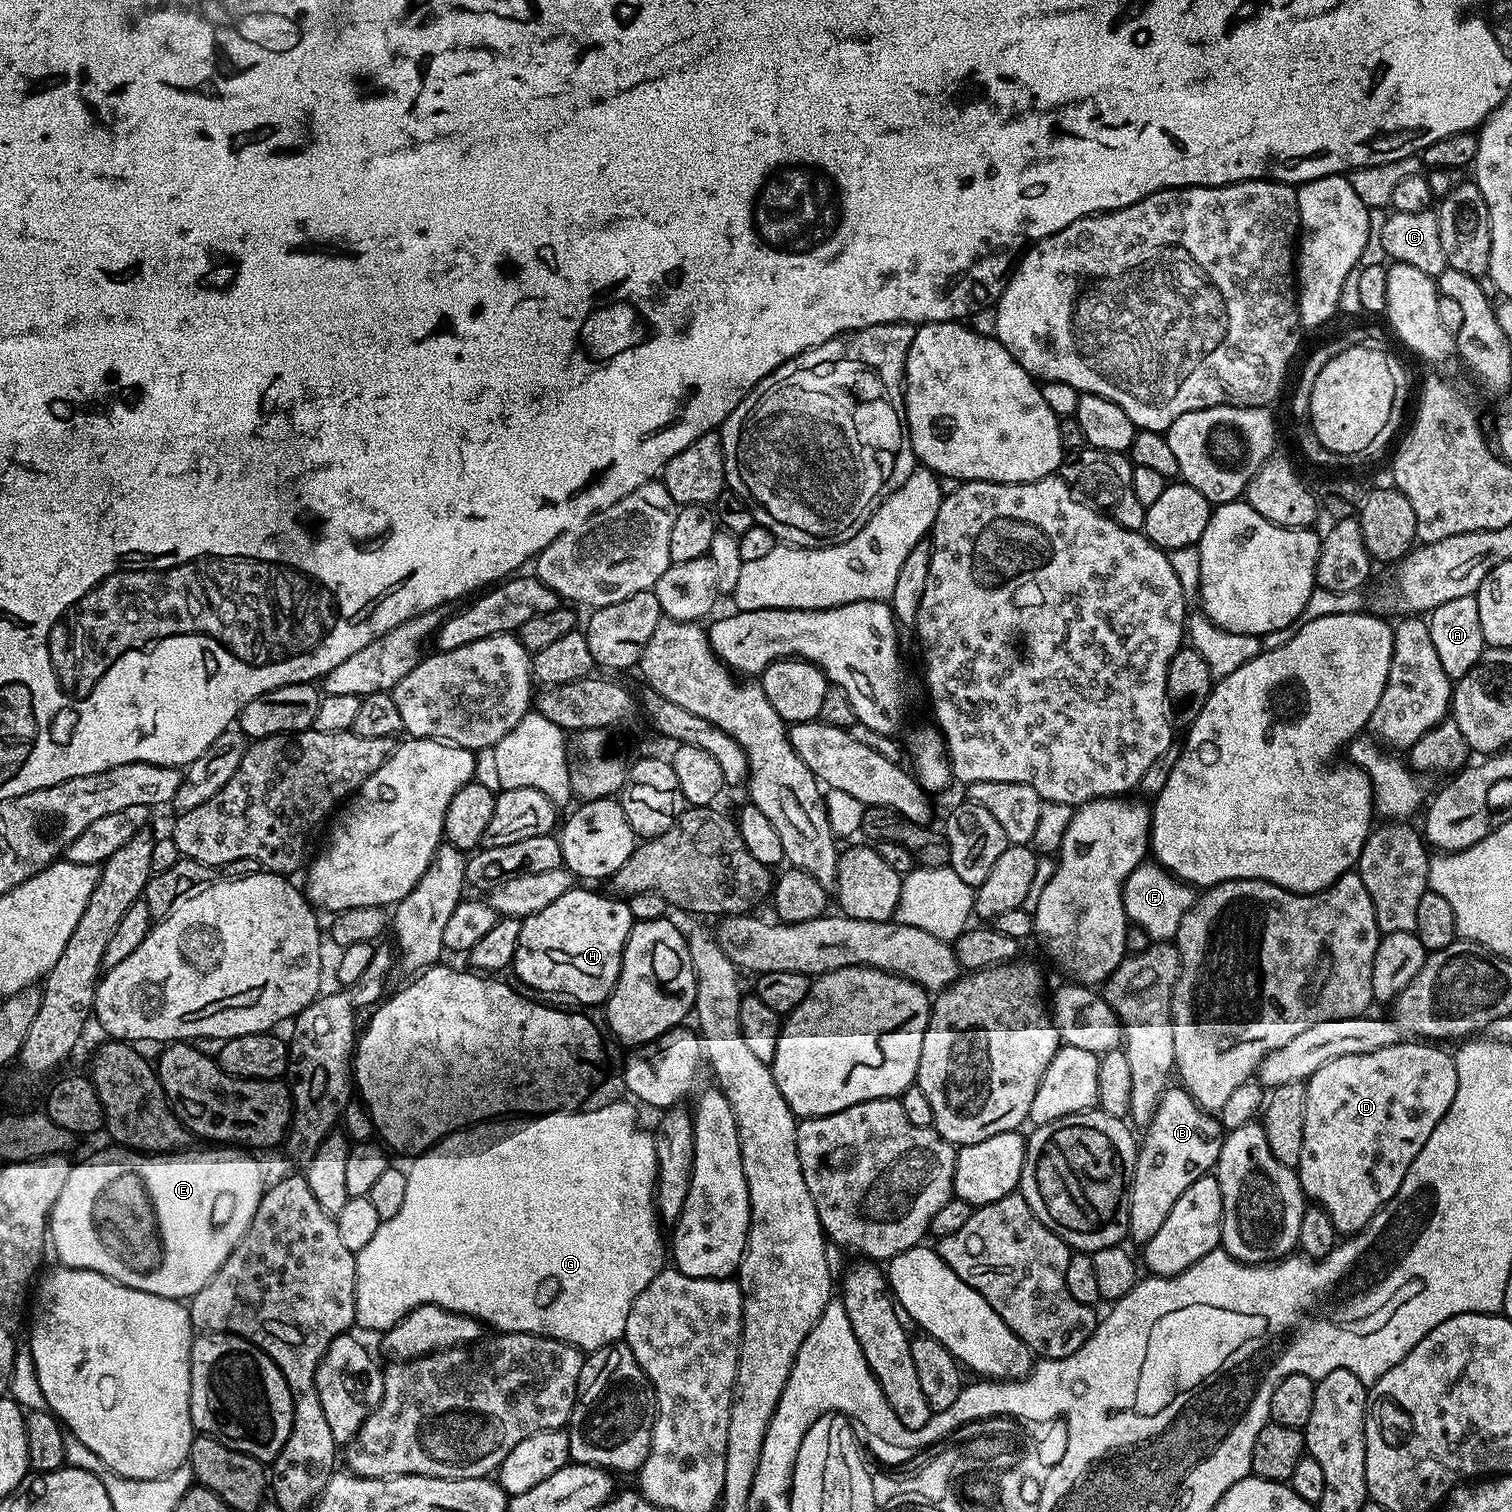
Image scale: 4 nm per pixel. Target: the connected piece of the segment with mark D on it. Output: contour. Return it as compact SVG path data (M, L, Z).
M1401 1042L1370 1053L1347 1054L1346 1057L1334 1058L1333 1061L1327 1062L1326 1066L1322 1066L1304 1084L1306 1122L1302 1126L1302 1158L1298 1165L1300 1189L1311 1203L1318 1204L1326 1210L1330 1222L1334 1222L1337 1233L1355 1234L1362 1231L1374 1218L1374 1214L1378 1214L1378 1210L1382 1210L1382 1206L1386 1206L1386 1202L1390 1202L1390 1198L1394 1198L1394 1194L1398 1194L1398 1186L1402 1186L1402 1178L1406 1178L1406 1170L1410 1170L1414 1158L1418 1158L1422 1146L1426 1146L1430 1134L1434 1134L1434 1126L1438 1126L1438 1122L1442 1122L1446 1110L1450 1110L1450 1102L1454 1102L1454 1094L1458 1090L1458 1070L1453 1053L1451 1051L1443 1052L1440 1049L1443 1047L1432 1042L1410 1043L1414 1044Z

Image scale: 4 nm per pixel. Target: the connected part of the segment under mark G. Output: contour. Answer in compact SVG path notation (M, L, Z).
M616 1100L613 1104L604 1104L601 1108L594 1109L593 1112L584 1112L588 1110L546 1112L543 1114L532 1114L527 1118L508 1118L503 1122L481 1122L461 1131L452 1132L450 1135L445 1136L437 1147L419 1153L413 1159L416 1161L413 1162L412 1168L409 1167L407 1169L406 1199L402 1201L402 1207L398 1210L398 1214L394 1214L394 1218L389 1220L382 1220L378 1226L378 1231L374 1233L374 1238L370 1238L370 1243L362 1246L362 1250L356 1253L356 1324L359 1327L369 1328L370 1331L377 1332L377 1334L383 1334L395 1326L408 1312L413 1312L415 1308L423 1304L433 1304L434 1306L442 1306L451 1312L461 1312L467 1316L472 1316L475 1320L483 1322L487 1327L489 1324L492 1330L497 1333L525 1332L526 1334L538 1334L539 1336L573 1344L574 1347L588 1354L607 1344L617 1343L626 1330L626 1318L630 1318L630 1306L634 1306L638 1294L642 1294L642 1290L646 1290L646 1286L650 1286L650 1282L654 1282L654 1278L664 1271L666 1267L666 1240L665 1237L664 1240L660 1237L662 1228L658 1223L656 1214L656 1151L652 1141L653 1133L651 1131L643 1132L640 1129L640 1124L636 1121L637 1105L635 1103L632 1104L623 1104L622 1101Z

